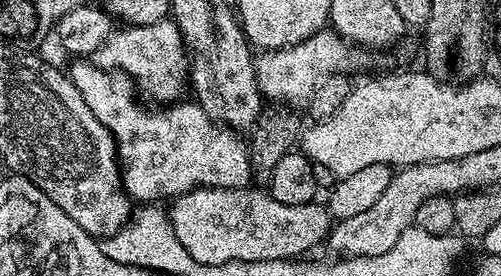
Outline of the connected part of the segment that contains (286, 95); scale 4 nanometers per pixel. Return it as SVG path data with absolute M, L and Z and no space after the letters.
M323 30L290 48L270 50L256 64L258 87L265 99L286 106L309 105L312 94L325 76L353 73L358 64L359 49L333 30Z

